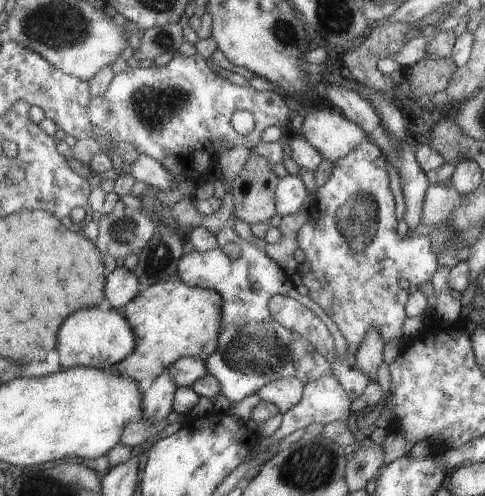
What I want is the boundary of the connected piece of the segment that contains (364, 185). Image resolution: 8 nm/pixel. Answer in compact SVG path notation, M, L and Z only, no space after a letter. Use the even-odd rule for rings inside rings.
M363 140L345 156L335 159L332 164L329 178L315 190L315 210L311 212L308 224L297 232L298 247L304 252L297 272L301 284L307 289L307 296L335 322L347 343L347 356L341 360L334 357L331 360L330 372L352 401L363 392L369 382L373 382L371 378L361 374L353 362L361 338L364 338L365 332L371 328L379 332L384 343L401 336L401 324L406 317L404 304L409 293L399 286L399 280L404 278L414 287L419 286L431 278L438 264L436 254L431 252L427 235L412 239L407 236L400 237L395 232L397 221L393 212L393 194L389 188L387 166L376 144Z

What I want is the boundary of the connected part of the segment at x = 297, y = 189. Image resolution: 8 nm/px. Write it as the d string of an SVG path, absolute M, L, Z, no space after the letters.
M293 175L279 177L274 190L276 213L282 217L297 212L305 200L305 195L306 191L301 178Z

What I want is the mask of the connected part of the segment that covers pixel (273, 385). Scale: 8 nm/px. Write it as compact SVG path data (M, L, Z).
M281 377L269 381L255 392L260 401L269 402L277 406L279 413L283 414L295 406L301 398L303 383L295 377Z

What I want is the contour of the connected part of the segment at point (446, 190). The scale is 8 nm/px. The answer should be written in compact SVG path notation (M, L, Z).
M443 185L428 186L421 204L421 224L435 225L443 222L457 204L465 198L453 187Z

